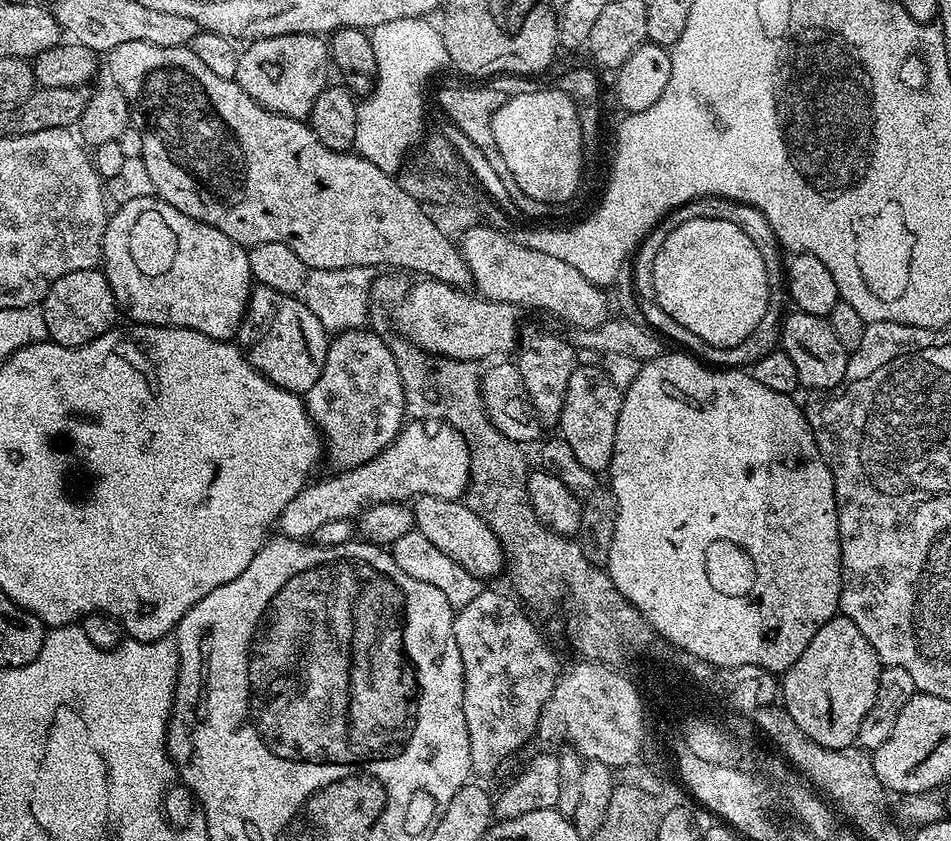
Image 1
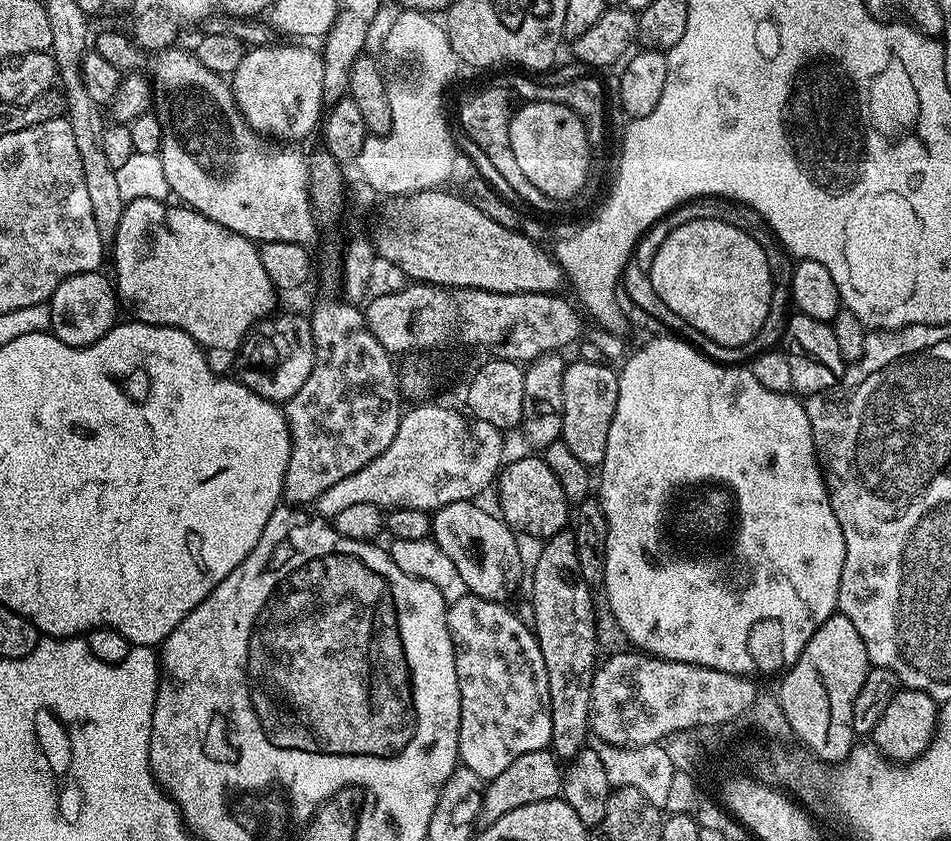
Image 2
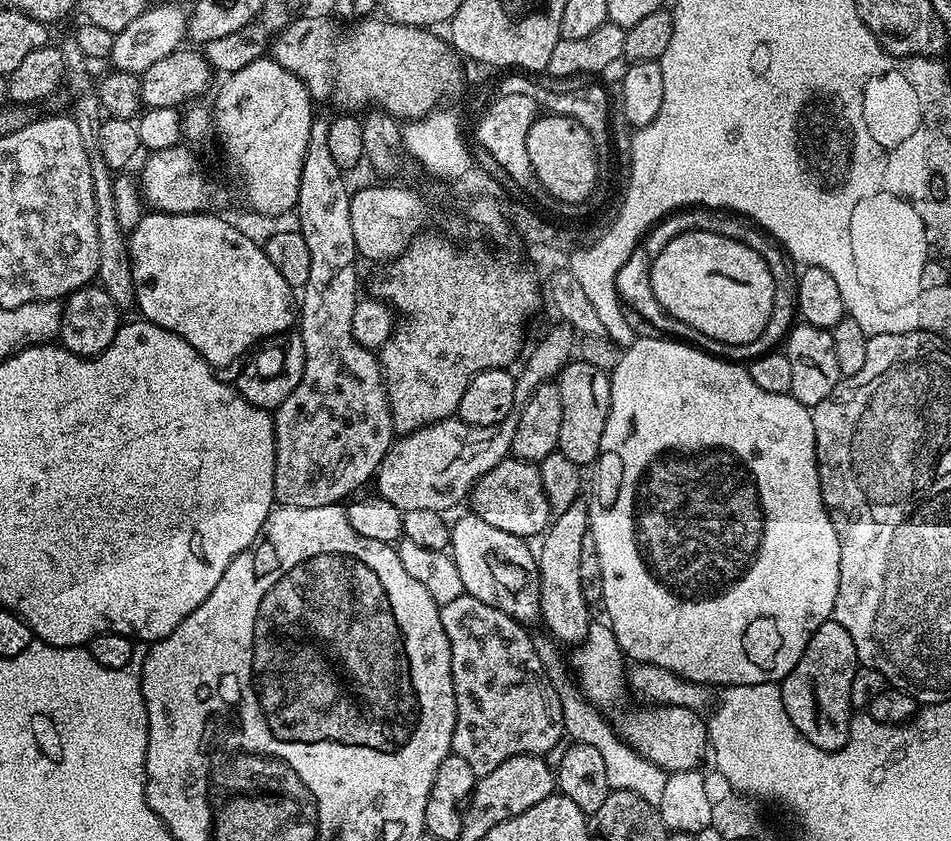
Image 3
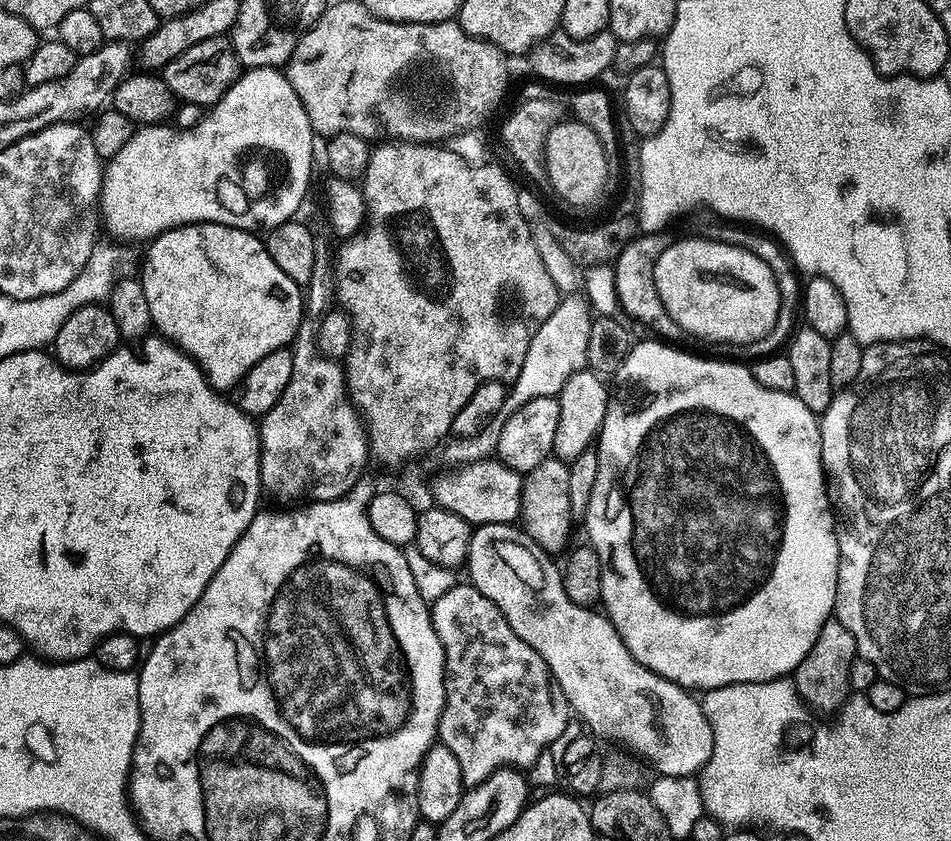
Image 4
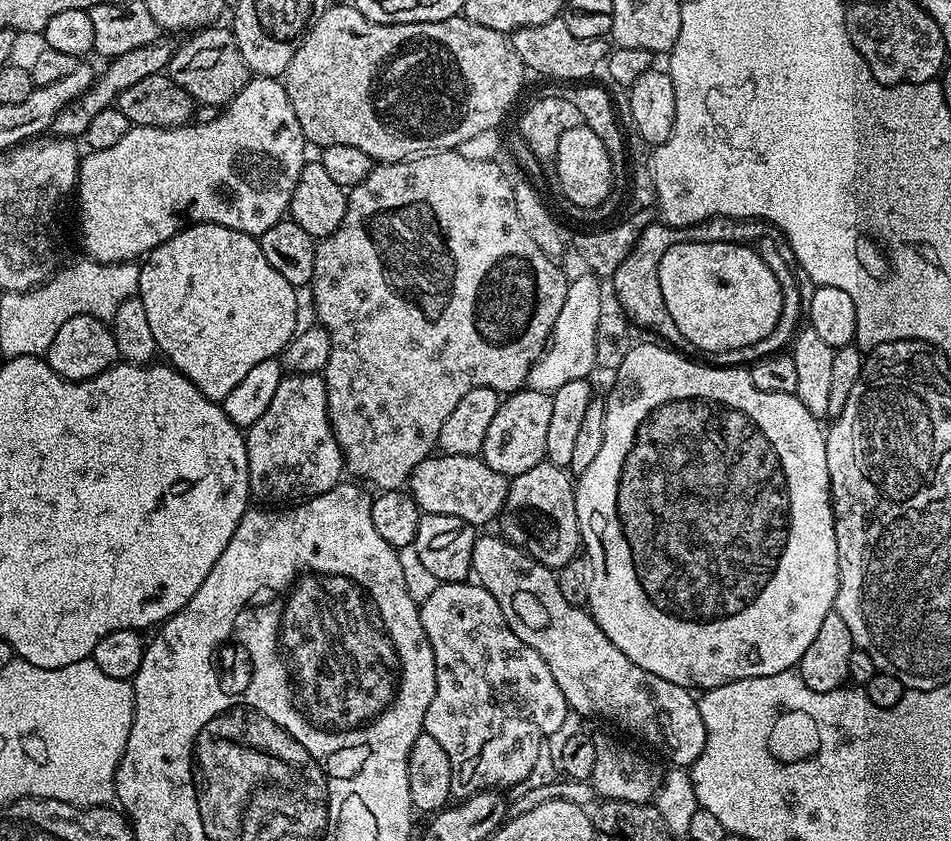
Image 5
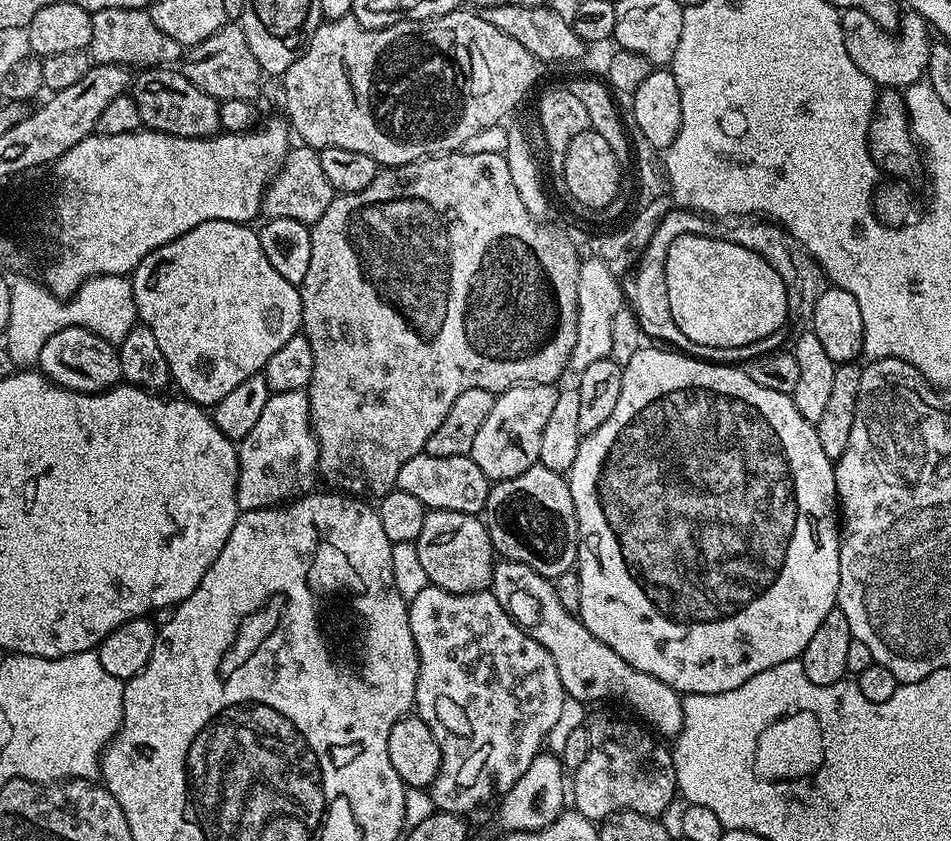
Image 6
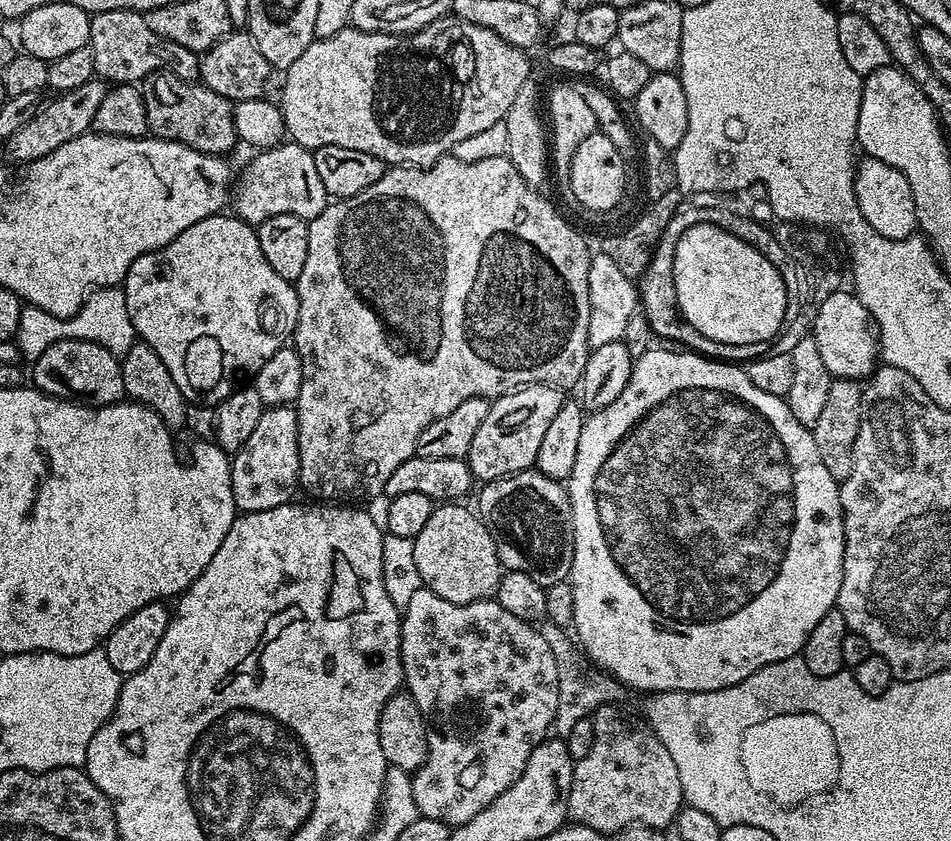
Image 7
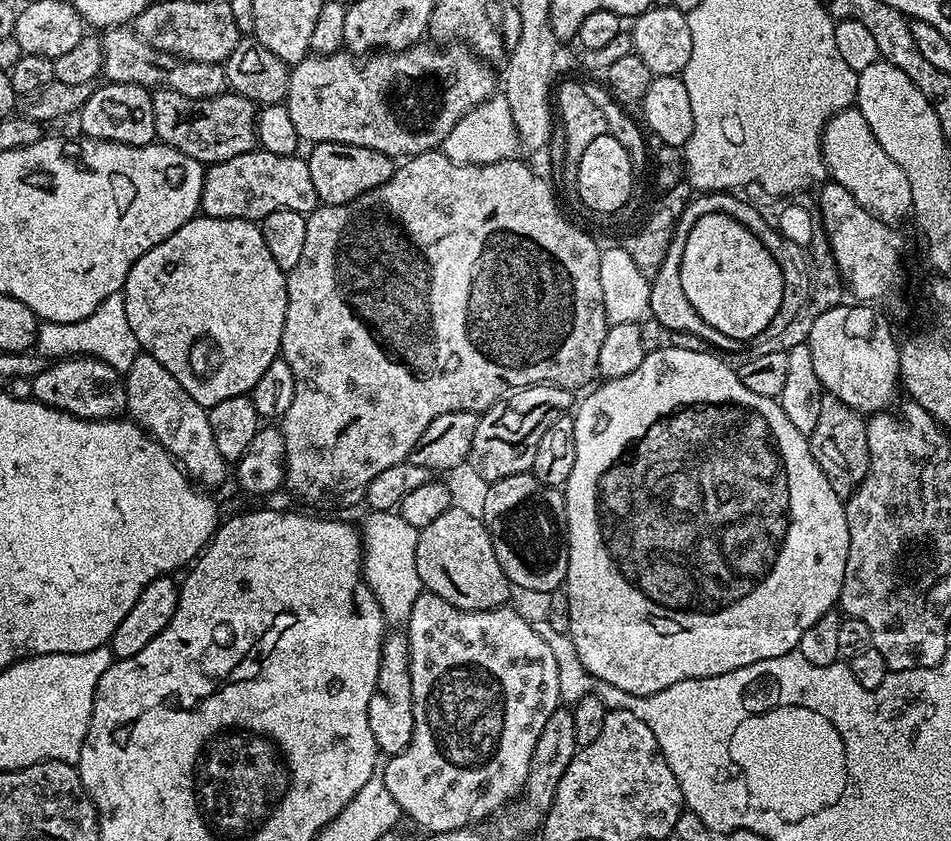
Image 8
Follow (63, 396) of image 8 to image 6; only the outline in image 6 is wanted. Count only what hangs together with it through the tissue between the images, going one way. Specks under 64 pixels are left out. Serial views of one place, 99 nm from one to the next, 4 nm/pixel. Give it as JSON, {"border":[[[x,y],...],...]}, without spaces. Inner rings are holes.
{"border":[[[78,326],[58,330],[49,338],[46,346],[42,346],[38,368],[47,380],[71,392],[107,392],[122,380],[117,345]]]}

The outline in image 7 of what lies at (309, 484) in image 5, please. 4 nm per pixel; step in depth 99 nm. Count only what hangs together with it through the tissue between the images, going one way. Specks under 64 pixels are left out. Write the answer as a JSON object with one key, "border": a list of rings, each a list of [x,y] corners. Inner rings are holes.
{"border":[[[292,406],[265,407],[258,427],[250,433],[246,446],[231,457],[230,486],[238,502],[288,502],[300,488],[300,455],[298,454],[298,418]]]}

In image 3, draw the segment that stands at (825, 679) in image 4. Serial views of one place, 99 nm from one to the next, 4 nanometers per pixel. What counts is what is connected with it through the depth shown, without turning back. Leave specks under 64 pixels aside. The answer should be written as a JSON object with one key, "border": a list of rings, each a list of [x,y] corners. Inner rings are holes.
{"border":[[[829,618],[814,630],[802,658],[790,670],[790,674],[780,684],[782,702],[790,722],[814,746],[827,752],[837,752],[846,746],[850,734],[850,724],[854,709],[850,702],[850,682],[858,667],[854,641],[846,634],[846,626],[839,624],[835,618]]]}

